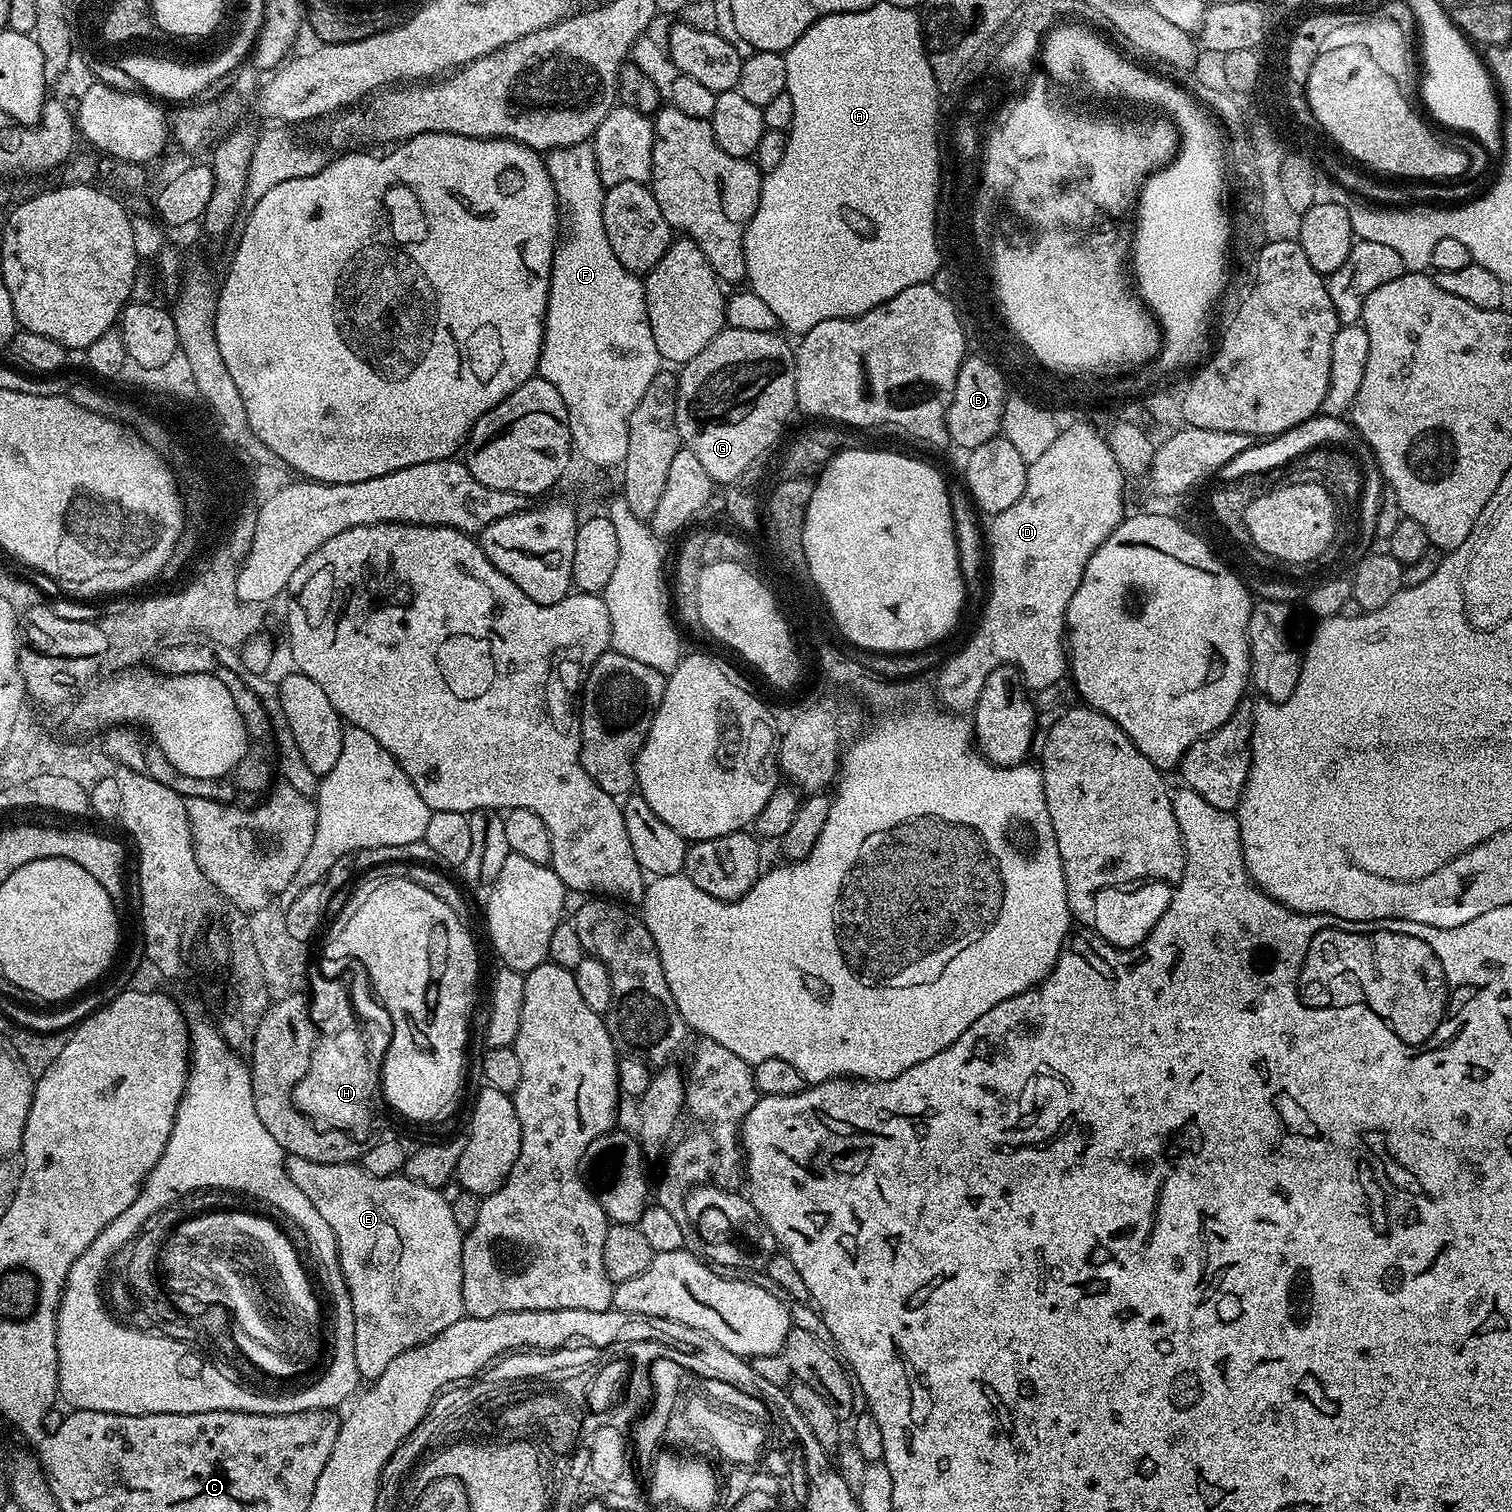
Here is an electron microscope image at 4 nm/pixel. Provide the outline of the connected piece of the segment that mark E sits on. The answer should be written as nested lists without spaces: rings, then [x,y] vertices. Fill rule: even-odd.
[[[288,1156],[284,1161],[284,1169],[288,1171],[288,1180],[294,1182],[294,1186],[298,1190],[302,1190],[302,1194],[306,1198],[310,1198],[312,1211],[320,1215],[322,1222],[330,1225],[330,1230],[334,1230],[334,1238],[338,1246],[338,1262],[342,1270],[342,1278],[346,1282],[346,1290],[350,1294],[348,1304],[352,1309],[350,1331],[354,1334],[354,1362],[358,1362],[358,1370],[365,1381],[371,1382],[379,1378],[382,1370],[386,1370],[386,1366],[390,1366],[390,1362],[394,1362],[394,1358],[398,1358],[398,1354],[406,1354],[406,1350],[434,1338],[434,1334],[446,1330],[446,1326],[464,1319],[466,1315],[464,1303],[462,1302],[464,1236],[454,1223],[454,1214],[452,1213],[449,1197],[447,1195],[444,1197],[445,1193],[443,1191],[422,1186],[418,1182],[409,1180],[403,1174],[387,1176],[386,1178],[374,1178],[370,1174],[366,1174],[364,1169],[356,1162],[351,1164],[319,1164],[318,1162],[310,1162],[306,1158]]]

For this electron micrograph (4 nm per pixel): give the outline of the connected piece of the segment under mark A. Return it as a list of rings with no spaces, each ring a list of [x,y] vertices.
[[[876,2],[861,12],[823,16],[808,27],[806,34],[802,34],[802,38],[798,38],[798,42],[794,42],[794,46],[790,46],[783,57],[786,62],[786,91],[790,94],[790,102],[794,102],[794,118],[791,128],[786,132],[788,145],[786,154],[782,154],[782,162],[778,162],[778,166],[774,166],[774,170],[763,177],[756,213],[744,231],[744,257],[746,284],[750,291],[762,298],[766,306],[770,306],[781,329],[789,328],[795,334],[803,334],[814,330],[814,326],[823,320],[866,314],[894,298],[894,294],[902,294],[902,290],[910,286],[929,283],[940,271],[937,204],[933,196],[936,195],[936,157],[942,148],[933,139],[933,121],[942,120],[936,115],[942,99],[936,95],[939,84],[930,70],[928,52],[924,48],[921,17],[896,4]]]

